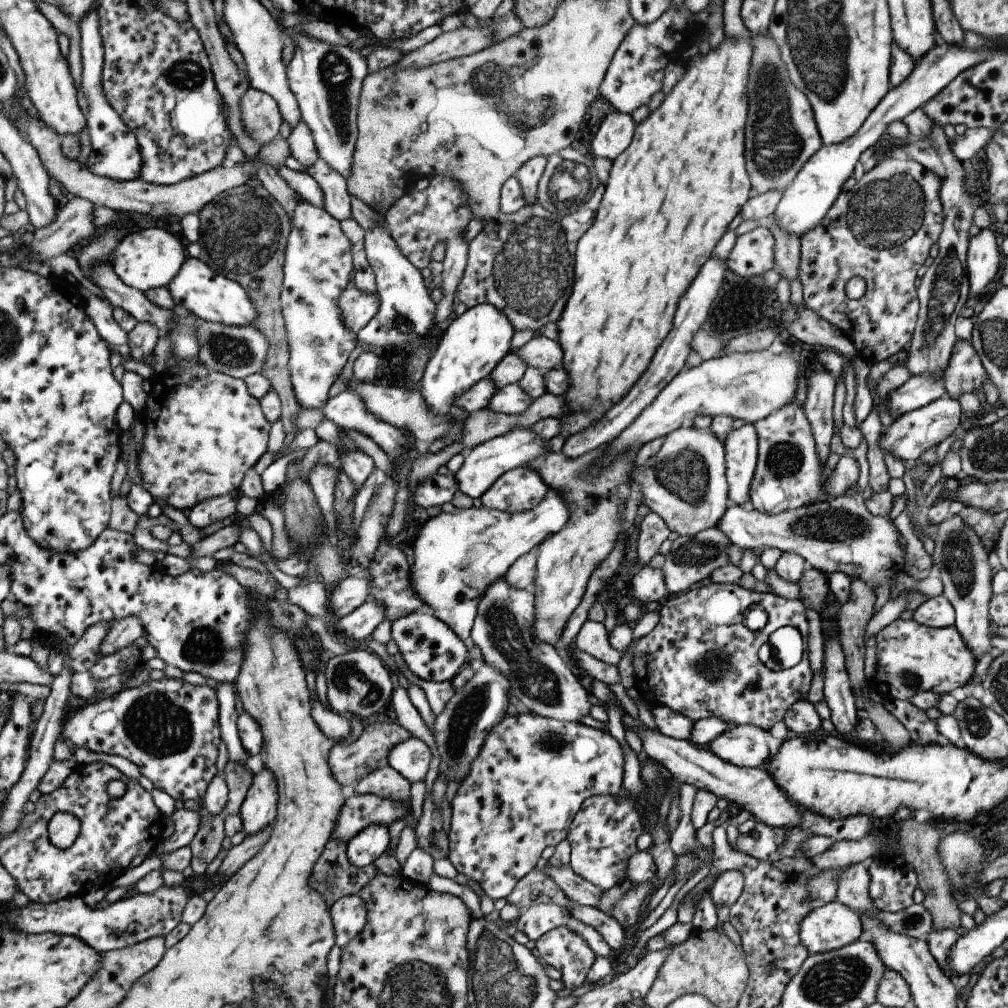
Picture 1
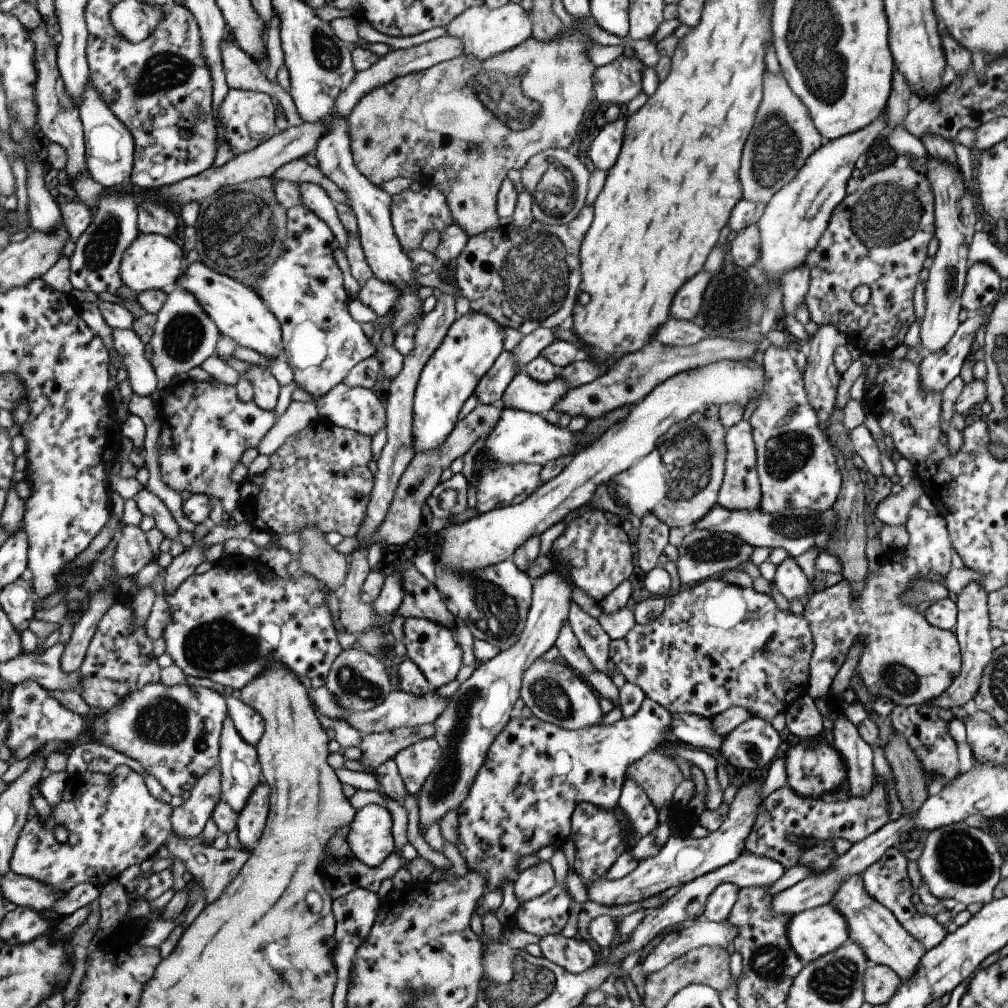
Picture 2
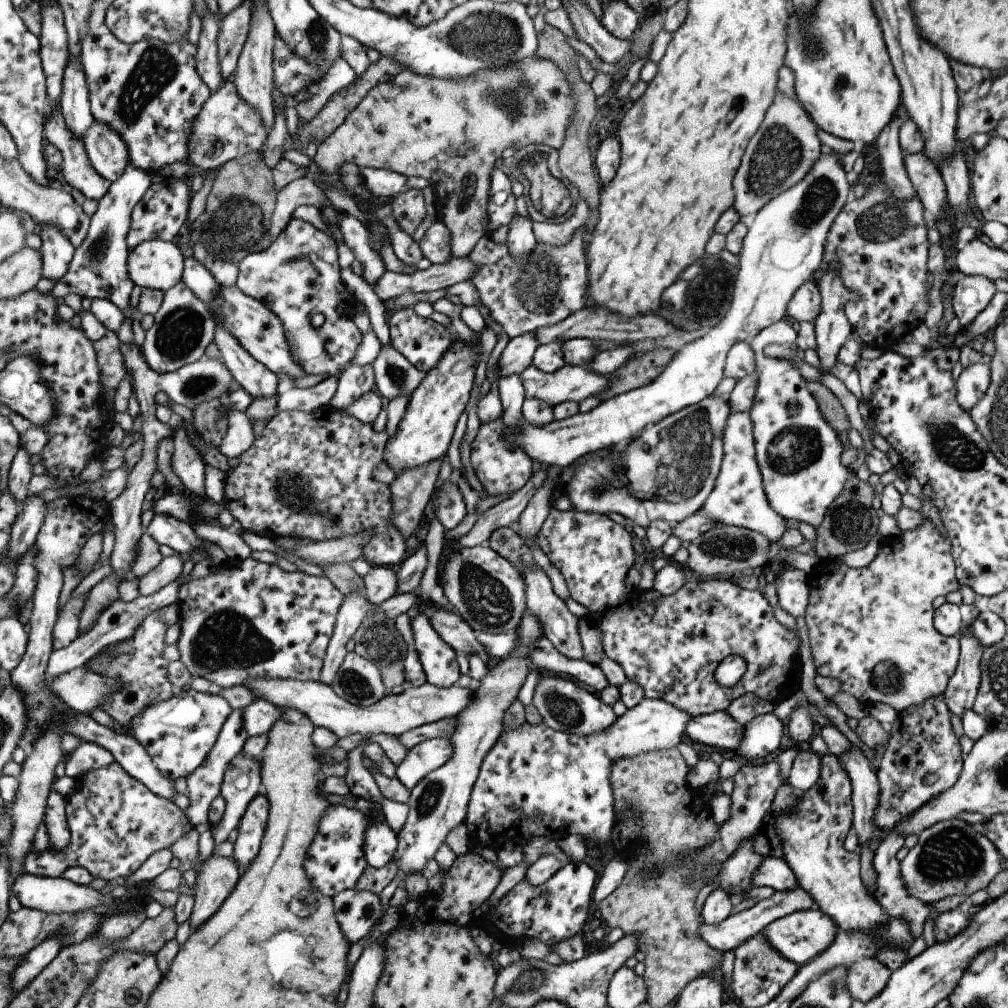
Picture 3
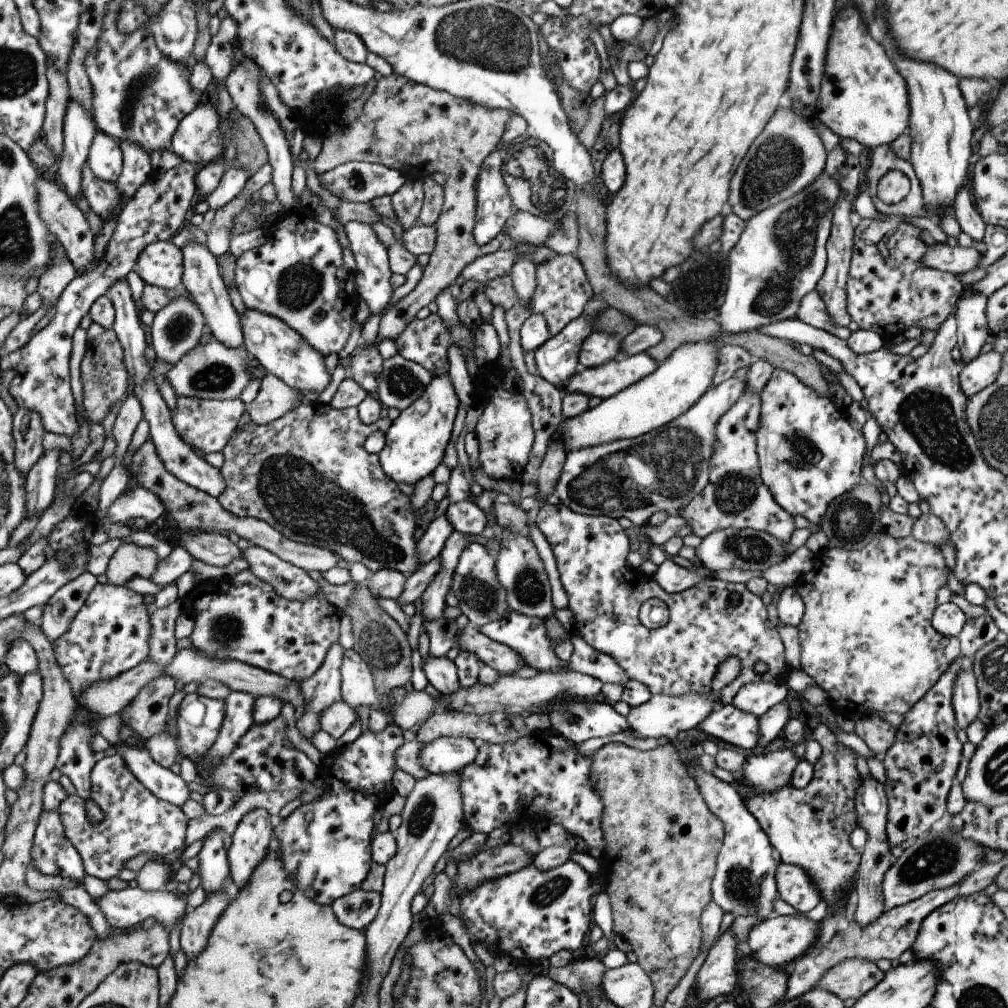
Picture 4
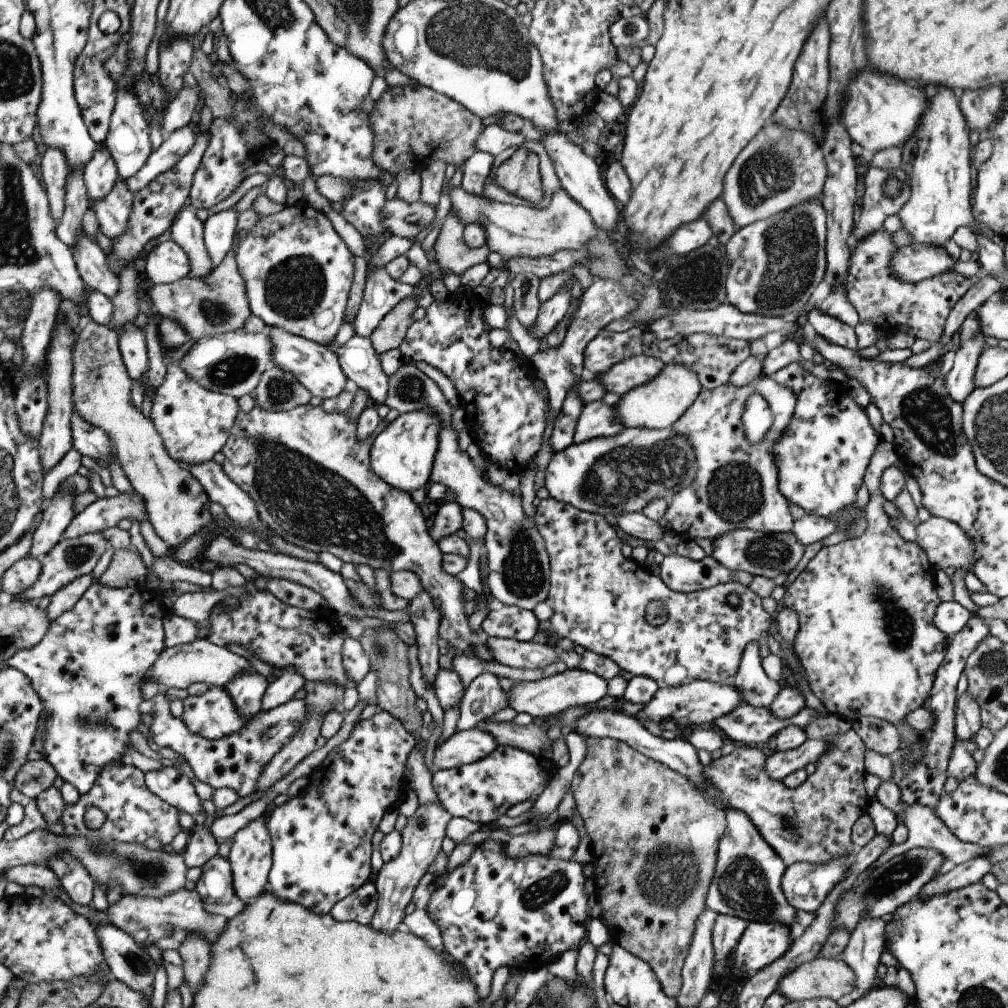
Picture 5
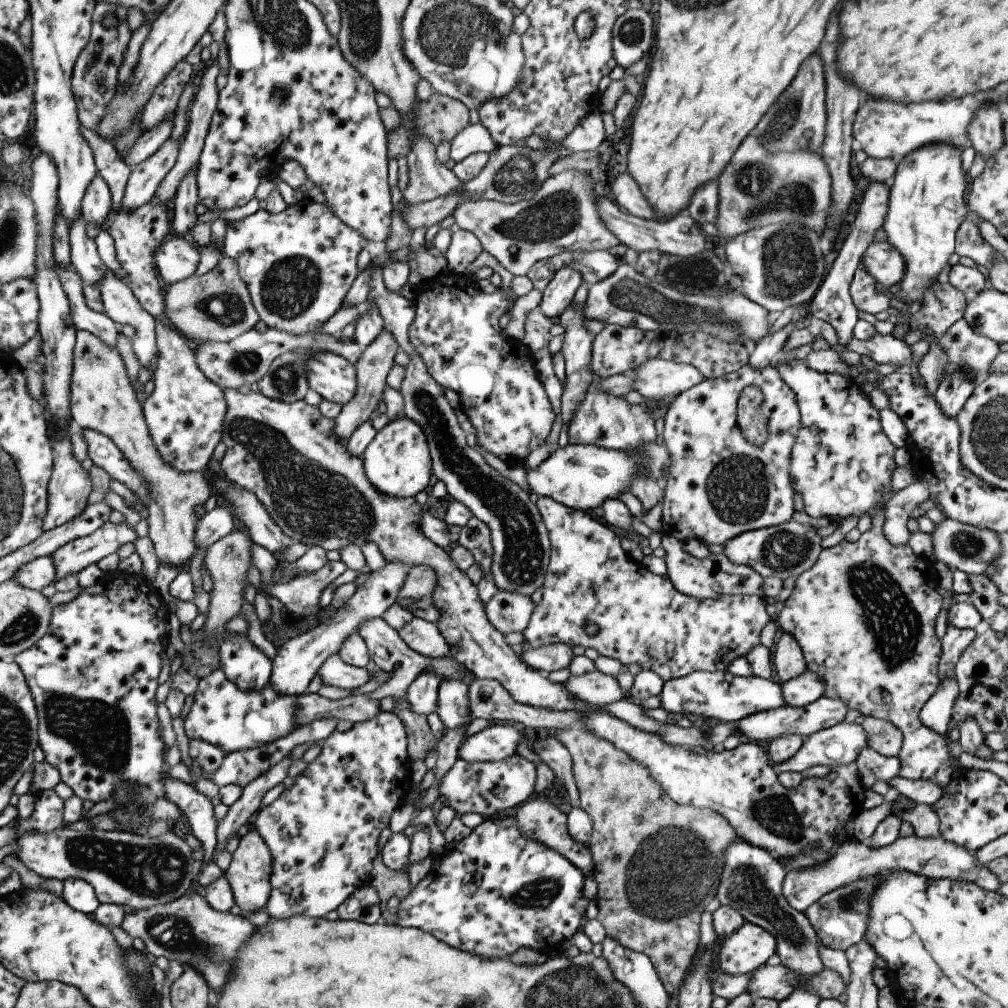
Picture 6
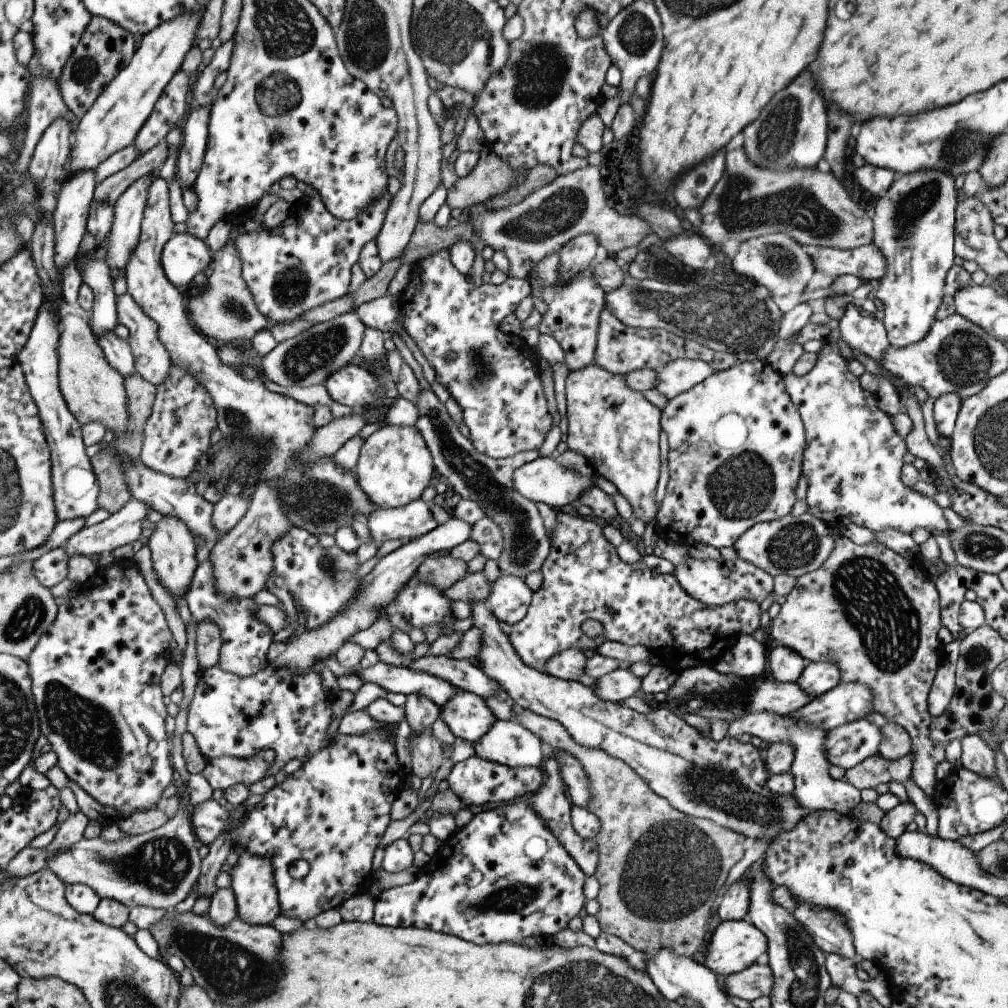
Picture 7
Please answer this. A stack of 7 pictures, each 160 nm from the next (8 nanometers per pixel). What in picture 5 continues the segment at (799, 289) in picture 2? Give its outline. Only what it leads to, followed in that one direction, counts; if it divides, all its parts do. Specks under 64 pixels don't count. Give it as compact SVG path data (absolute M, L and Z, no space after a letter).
M812 308L806 312L806 320L811 324L818 337L820 336L830 343L854 351L857 350L854 327L850 327L838 318L820 311L818 308Z

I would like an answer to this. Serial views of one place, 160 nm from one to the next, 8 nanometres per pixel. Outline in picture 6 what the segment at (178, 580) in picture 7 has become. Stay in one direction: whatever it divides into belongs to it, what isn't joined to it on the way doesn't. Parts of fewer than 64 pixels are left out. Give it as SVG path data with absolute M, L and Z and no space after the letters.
M80 329L76 334L72 379L72 418L75 428L93 429L106 434L121 449L134 470L143 476L150 490L147 504L150 512L147 518L149 537L154 544L157 558L159 558L158 562L166 562L181 568L181 564L189 562L195 550L198 550L195 537L201 519L197 510L200 506L205 506L205 502L214 494L211 482L205 478L203 471L180 471L163 458L155 444L150 426L147 424L144 404L131 380L126 361L123 360L117 347L108 345L91 331Z

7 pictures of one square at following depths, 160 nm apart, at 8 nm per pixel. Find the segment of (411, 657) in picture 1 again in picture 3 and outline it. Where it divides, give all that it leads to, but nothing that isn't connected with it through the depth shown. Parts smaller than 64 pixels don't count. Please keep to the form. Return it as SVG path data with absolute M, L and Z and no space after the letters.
M423 614L410 620L413 647L418 655L426 683L438 688L456 685L460 678L455 653L429 624Z

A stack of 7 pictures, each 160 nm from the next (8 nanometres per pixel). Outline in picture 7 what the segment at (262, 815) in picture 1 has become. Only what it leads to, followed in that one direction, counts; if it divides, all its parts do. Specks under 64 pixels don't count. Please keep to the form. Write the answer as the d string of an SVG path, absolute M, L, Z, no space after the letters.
M239 848L237 855L237 862L229 872L235 893L236 916L246 923L269 925L277 915L281 914L281 905L278 903L272 875L273 864L269 857L257 856Z

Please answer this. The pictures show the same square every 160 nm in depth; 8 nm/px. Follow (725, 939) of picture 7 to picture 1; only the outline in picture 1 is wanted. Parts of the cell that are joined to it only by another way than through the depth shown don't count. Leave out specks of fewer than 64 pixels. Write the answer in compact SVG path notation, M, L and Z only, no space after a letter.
M835 901L815 906L799 922L798 937L809 955L847 946L859 934L861 922L857 911Z

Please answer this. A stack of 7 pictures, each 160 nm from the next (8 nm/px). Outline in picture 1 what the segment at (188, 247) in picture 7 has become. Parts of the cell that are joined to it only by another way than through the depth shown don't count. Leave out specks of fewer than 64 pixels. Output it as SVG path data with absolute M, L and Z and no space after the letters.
M152 227L145 230L132 230L123 237L114 250L112 265L126 285L145 292L159 287L168 287L182 270L183 263L187 259L185 246L177 235L163 228Z

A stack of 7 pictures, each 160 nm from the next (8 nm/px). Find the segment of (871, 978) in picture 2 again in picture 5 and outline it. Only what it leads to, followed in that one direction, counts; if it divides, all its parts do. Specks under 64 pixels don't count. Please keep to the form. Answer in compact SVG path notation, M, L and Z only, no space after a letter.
M815 957L781 977L777 992L787 1001L825 997L839 1000L854 989L854 972L840 958Z

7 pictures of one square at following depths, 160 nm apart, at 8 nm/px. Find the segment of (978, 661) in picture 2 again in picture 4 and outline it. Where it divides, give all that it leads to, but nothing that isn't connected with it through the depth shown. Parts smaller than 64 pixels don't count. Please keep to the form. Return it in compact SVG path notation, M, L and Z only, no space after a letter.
M960 669L956 674L952 684L951 704L957 729L964 729L976 718L979 710L978 690L971 669Z

